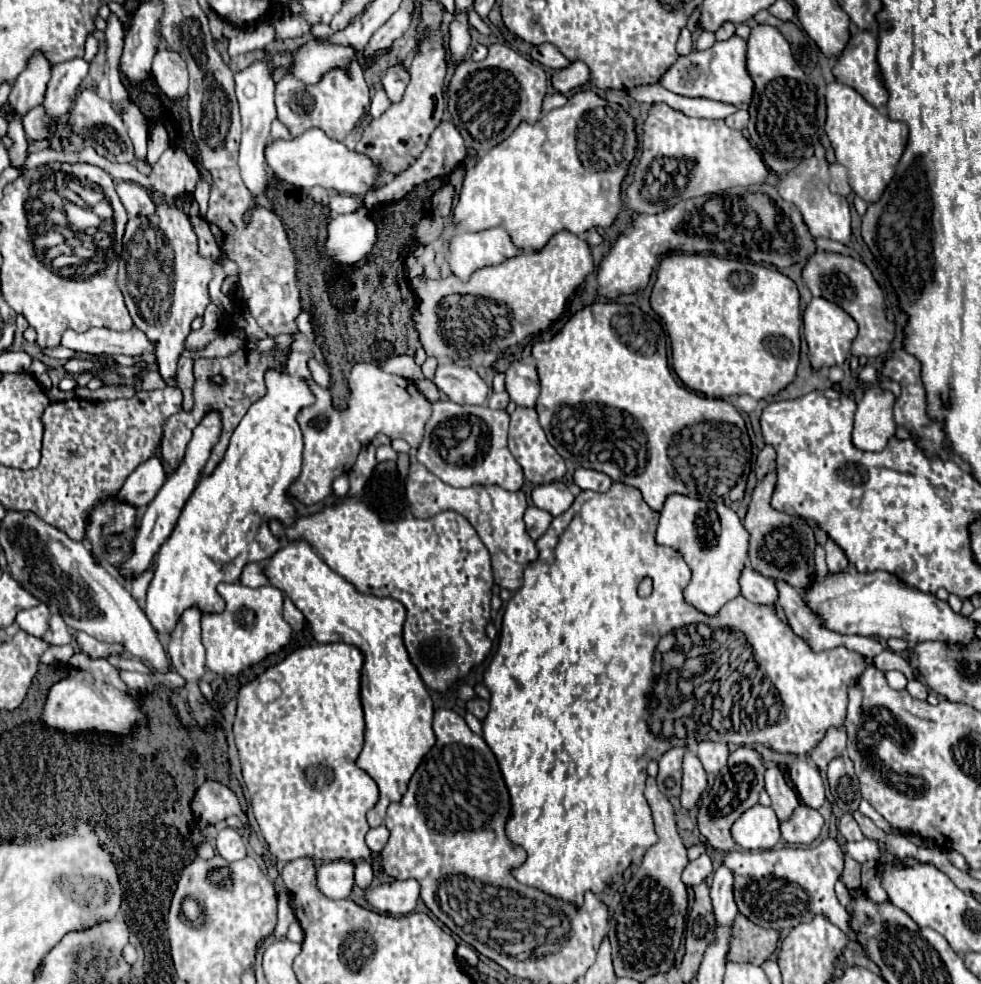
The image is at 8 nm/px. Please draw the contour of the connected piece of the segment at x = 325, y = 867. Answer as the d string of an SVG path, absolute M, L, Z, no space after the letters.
M333 860L319 864L317 884L319 890L329 898L347 898L353 890L355 864L349 860Z

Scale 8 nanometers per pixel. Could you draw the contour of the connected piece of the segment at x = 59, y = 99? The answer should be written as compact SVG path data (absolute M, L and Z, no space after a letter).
M75 58L75 60L69 60L69 62L53 66L51 80L47 84L47 92L45 92L45 98L43 98L43 104L41 104L45 108L47 118L51 120L49 136L43 138L43 140L31 140L31 138L27 138L29 154L41 152L41 150L45 150L45 148L51 146L51 142L55 138L53 136L55 124L57 124L57 120L61 116L67 114L67 110L71 106L71 100L73 100L75 92L79 90L81 80L87 74L87 68L89 68L89 64L83 58Z

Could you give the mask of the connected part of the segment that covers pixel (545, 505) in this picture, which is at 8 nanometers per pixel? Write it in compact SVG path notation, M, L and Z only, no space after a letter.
M551 482L551 484L541 484L537 488L533 488L531 492L531 502L549 512L551 516L559 516L563 514L571 504L573 504L573 494L569 492L569 488L563 482Z

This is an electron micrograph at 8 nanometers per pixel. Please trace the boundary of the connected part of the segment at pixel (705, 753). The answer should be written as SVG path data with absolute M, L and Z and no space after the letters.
M701 742L697 746L697 758L707 774L717 774L727 764L727 756L729 750L725 742Z

